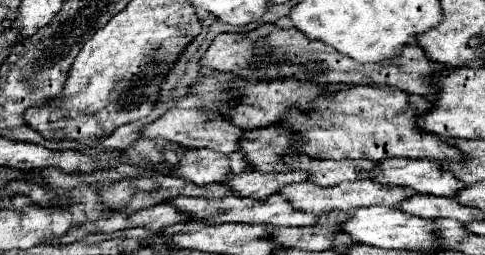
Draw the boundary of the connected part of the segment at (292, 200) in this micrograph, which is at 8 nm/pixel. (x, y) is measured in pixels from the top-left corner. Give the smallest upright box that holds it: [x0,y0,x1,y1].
[279,179,415,213]

